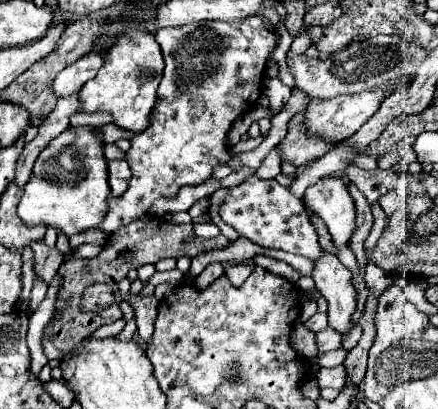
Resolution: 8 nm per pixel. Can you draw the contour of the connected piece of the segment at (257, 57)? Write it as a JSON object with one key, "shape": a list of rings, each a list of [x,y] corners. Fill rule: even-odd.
{"shape":[[[247,17],[235,23],[223,21],[201,21],[187,27],[169,27],[155,33],[165,57],[165,75],[159,85],[159,105],[151,115],[151,125],[131,139],[131,149],[127,153],[127,163],[133,171],[129,189],[109,201],[109,209],[103,221],[97,225],[103,233],[113,233],[115,229],[129,225],[131,221],[143,217],[151,203],[159,197],[173,197],[183,185],[197,185],[211,177],[211,171],[231,159],[225,147],[225,135],[233,121],[247,113],[253,103],[261,97],[261,83],[265,73],[265,61],[275,49],[275,35],[267,29],[263,17]],[[179,65],[177,73],[169,73],[169,67]]]}

